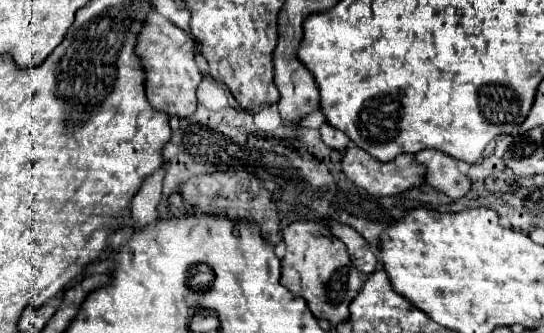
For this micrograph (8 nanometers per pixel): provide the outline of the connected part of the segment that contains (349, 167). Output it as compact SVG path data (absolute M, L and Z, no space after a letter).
M348 147L344 151L342 171L350 181L354 181L354 185L366 189L368 193L372 193L376 197L398 195L398 193L404 193L406 189L414 187L414 185L422 185L422 181L424 181L424 167L418 165L412 155L402 153L396 159L392 159L388 163L382 163L382 161L376 161L374 157L370 157L364 149L358 149L358 147Z

